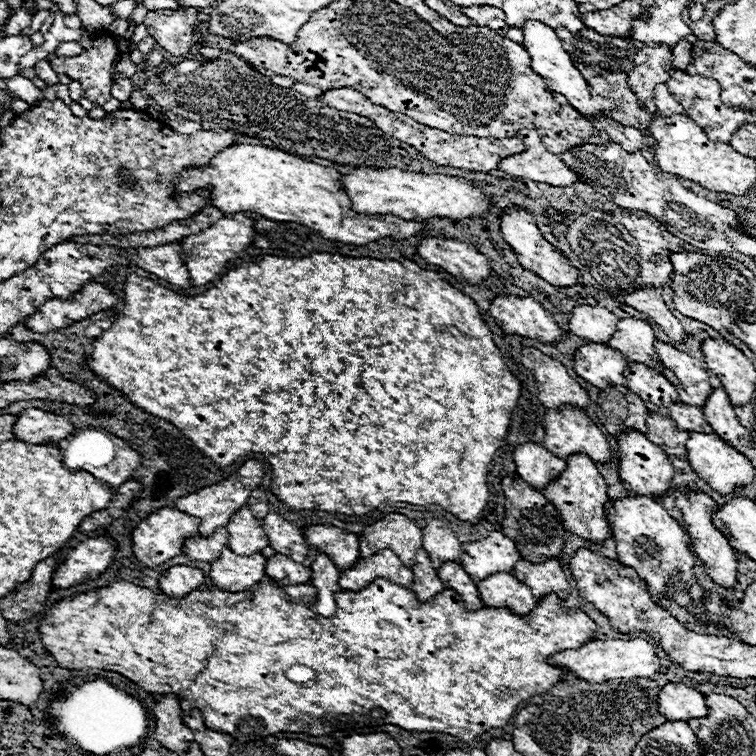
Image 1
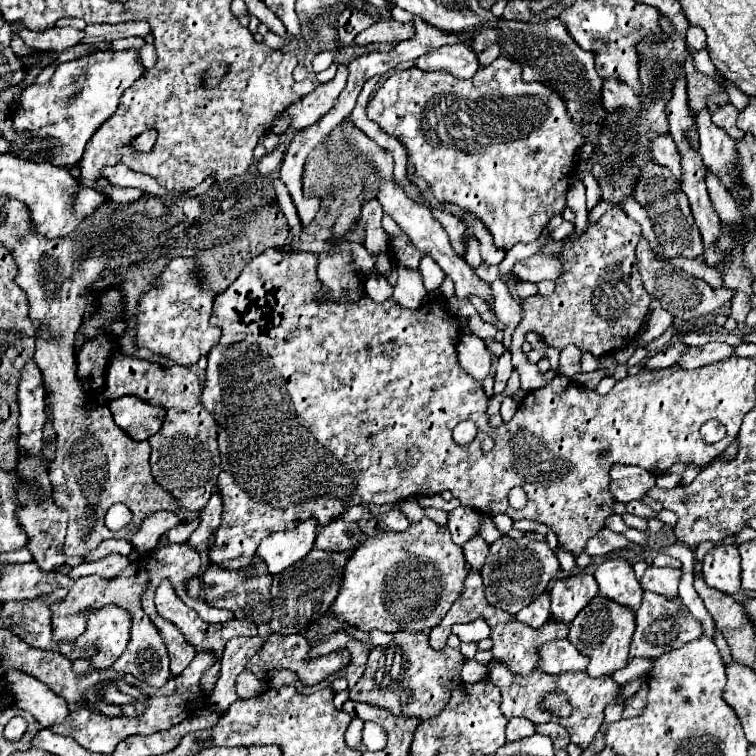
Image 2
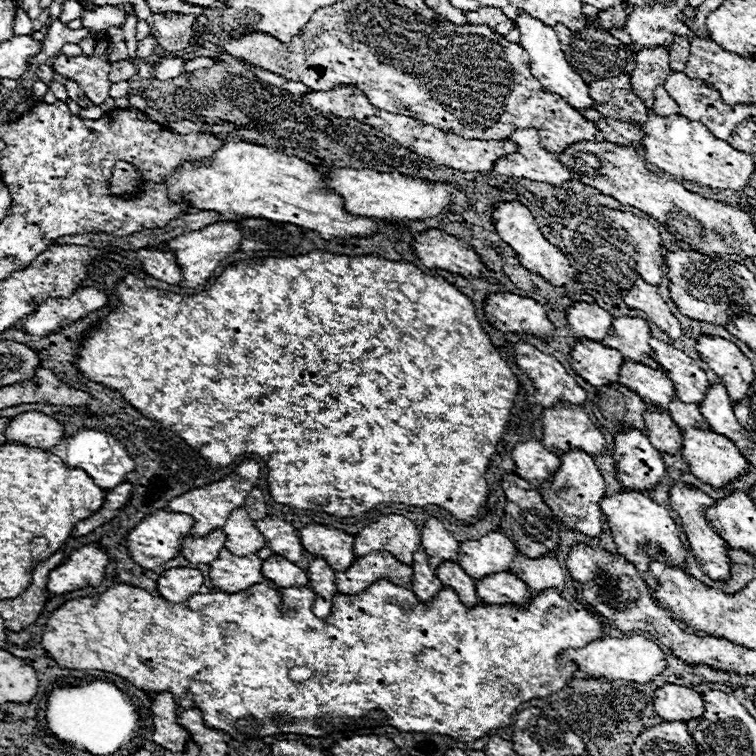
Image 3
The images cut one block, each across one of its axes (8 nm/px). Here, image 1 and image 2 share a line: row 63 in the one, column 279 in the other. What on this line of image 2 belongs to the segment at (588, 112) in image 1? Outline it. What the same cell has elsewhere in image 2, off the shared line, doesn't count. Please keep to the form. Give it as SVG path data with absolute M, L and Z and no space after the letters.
M308 518L308 520L304 520L300 526L296 526L294 530L276 532L276 534L270 534L268 538L264 538L264 540L260 542L260 546L258 546L258 556L268 564L268 572L274 576L274 574L282 572L284 568L292 566L294 562L302 560L302 558L312 550L310 544L314 542L318 528L320 528L318 520L316 520L316 518Z

